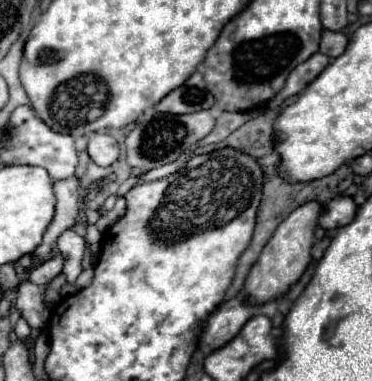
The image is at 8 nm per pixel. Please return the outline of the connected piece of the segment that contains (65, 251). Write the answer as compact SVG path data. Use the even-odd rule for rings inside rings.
M65 230L57 240L57 250L65 258L63 272L69 284L75 284L77 276L81 274L81 260L85 254L85 238L79 236L75 230Z

